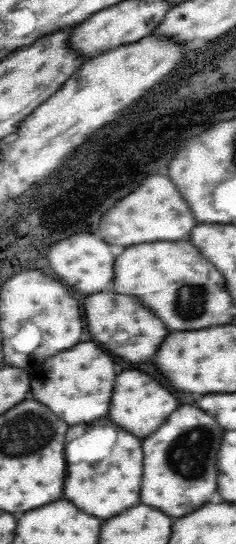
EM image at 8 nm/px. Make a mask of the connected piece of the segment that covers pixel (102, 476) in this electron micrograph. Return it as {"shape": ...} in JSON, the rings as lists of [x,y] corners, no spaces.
{"shape":[[[114,426],[118,440],[112,448],[112,454],[96,464],[68,464],[66,466],[66,486],[64,496],[72,500],[80,510],[96,514],[98,518],[112,518],[118,512],[140,502],[140,484],[142,484],[142,440],[132,436],[120,426]]]}

